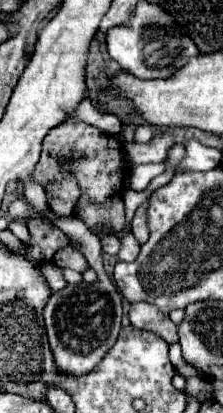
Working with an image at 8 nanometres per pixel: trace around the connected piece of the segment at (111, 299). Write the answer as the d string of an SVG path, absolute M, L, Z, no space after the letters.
M50 212L48 218L54 226L58 226L68 238L71 238L70 243L73 247L84 253L85 258L90 258L86 260L97 274L97 280L92 284L68 284L66 288L54 292L48 304L44 306L46 334L58 372L64 376L84 376L98 366L98 362L108 354L108 350L118 340L118 334L122 330L122 298L118 288L112 286L112 280L104 269L99 238L86 228L82 220L74 216L60 218L54 216L54 212Z

